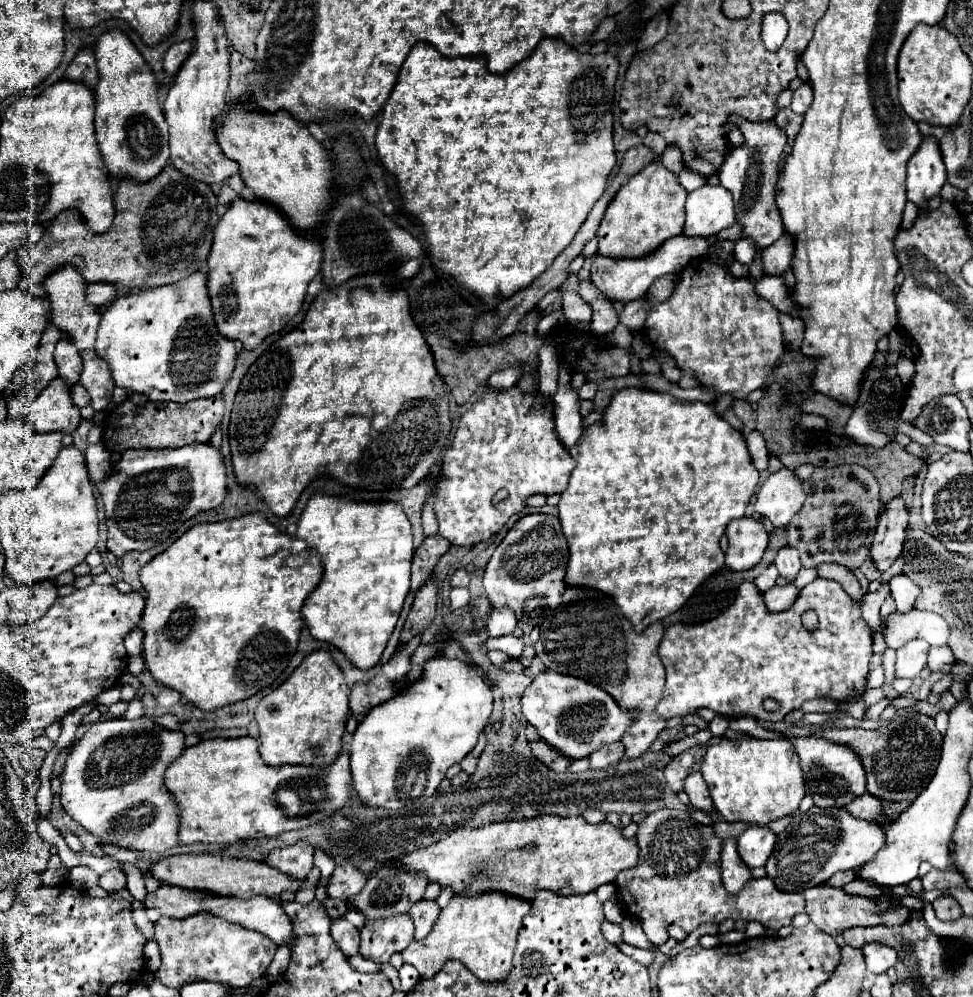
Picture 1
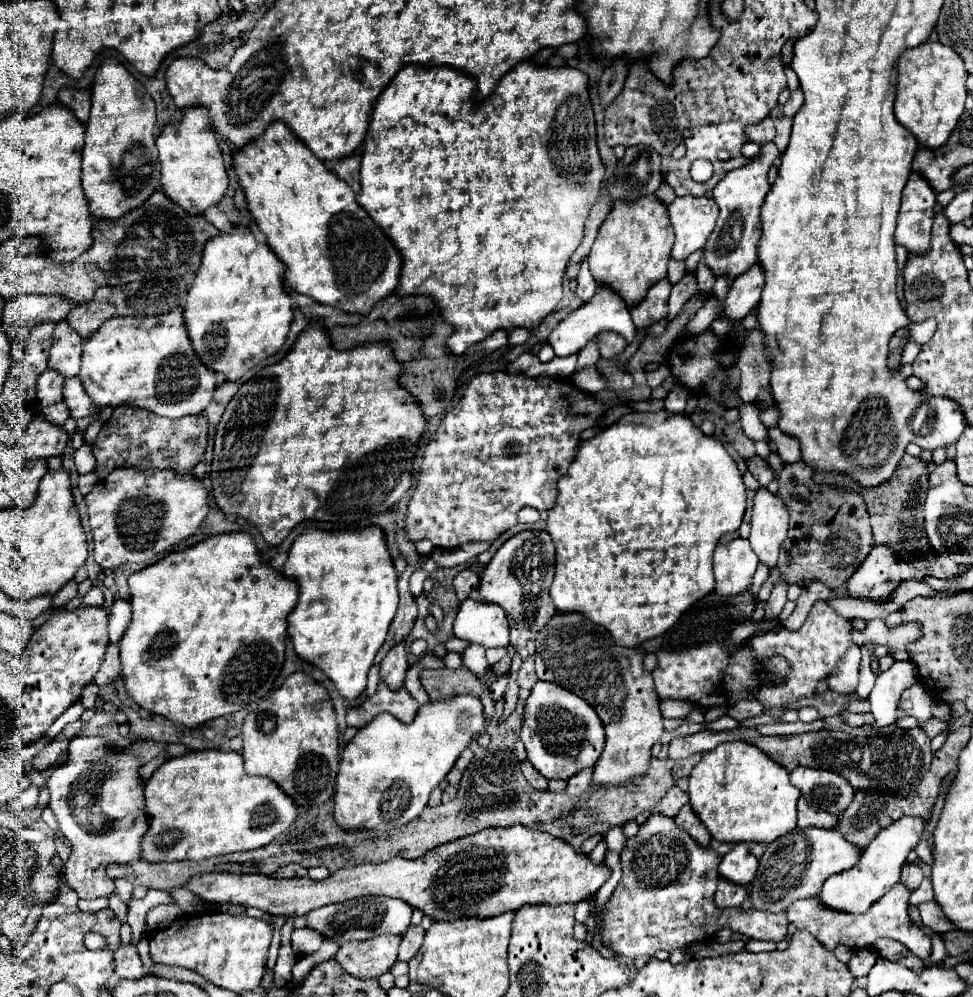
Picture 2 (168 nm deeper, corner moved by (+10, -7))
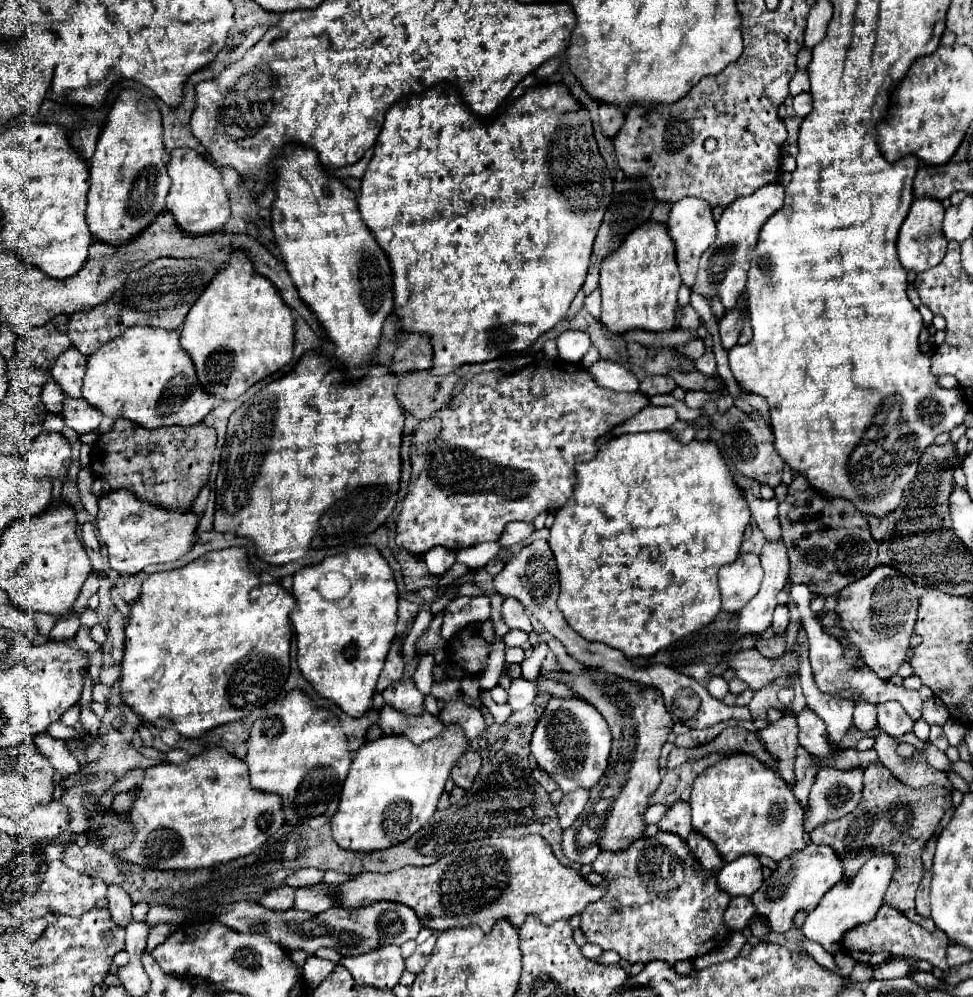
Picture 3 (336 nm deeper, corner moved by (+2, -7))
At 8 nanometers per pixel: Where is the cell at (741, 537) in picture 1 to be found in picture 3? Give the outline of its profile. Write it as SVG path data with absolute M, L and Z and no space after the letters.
M740 555L732 565L724 565L718 573L722 593L722 611L740 613L740 609L756 597L762 583L762 565L756 555Z

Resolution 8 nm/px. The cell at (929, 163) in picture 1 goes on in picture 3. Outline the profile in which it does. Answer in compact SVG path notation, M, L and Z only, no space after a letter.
M914 201L912 203L910 213L898 233L898 257L906 271L920 273L930 267L936 267L944 259L948 241L944 239L944 233L940 233L942 217L944 217L944 209L940 201Z

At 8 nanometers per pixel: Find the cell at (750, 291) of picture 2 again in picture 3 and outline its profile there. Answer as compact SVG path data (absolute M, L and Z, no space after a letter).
M734 309L734 313L728 313L720 319L720 339L722 339L722 347L726 351L730 351L736 341L738 341L738 335L740 335L740 327L742 327L742 321L748 317L748 313L744 309Z

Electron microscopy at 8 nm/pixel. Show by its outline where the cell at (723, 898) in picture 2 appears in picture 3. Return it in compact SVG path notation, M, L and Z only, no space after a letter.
M734 897L724 913L724 923L730 931L744 931L754 915L756 909L748 897Z

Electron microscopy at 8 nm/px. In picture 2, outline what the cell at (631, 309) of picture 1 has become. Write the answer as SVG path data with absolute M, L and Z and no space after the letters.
M662 279L656 285L652 285L646 293L646 297L634 305L630 309L630 315L634 319L634 325L638 329L644 329L656 321L660 321L660 317L668 315L668 297L670 297L670 281Z

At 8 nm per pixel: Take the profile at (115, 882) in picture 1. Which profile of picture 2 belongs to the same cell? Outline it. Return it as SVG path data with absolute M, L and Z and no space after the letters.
M114 891L114 893L112 893L108 899L110 899L110 907L114 909L116 917L118 917L118 919L124 923L124 921L126 921L126 903L120 899L120 895L118 895L116 891Z

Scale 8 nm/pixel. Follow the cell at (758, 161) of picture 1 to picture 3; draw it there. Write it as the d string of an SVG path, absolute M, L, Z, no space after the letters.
M768 185L764 189L758 189L756 193L748 197L736 199L728 209L722 213L718 221L718 235L710 249L704 251L700 259L700 269L696 275L696 281L692 285L692 291L714 299L720 297L724 305L724 313L730 313L738 301L738 297L744 293L744 285L748 279L748 261L752 255L752 249L756 247L756 233L760 233L760 225L768 221L774 213L780 211L784 205L784 187L782 185Z

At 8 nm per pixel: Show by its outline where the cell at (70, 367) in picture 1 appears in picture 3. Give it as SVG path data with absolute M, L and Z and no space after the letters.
M48 381L44 385L44 393L42 393L42 401L48 409L48 413L58 415L62 411L62 403L64 403L64 393L60 393L60 387L54 381Z

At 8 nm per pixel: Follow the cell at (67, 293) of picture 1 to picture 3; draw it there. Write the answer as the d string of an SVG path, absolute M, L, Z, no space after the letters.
M70 347L56 359L56 365L52 367L52 381L60 385L64 395L78 399L82 397L80 385L84 371L86 371L86 357L80 355L78 349Z

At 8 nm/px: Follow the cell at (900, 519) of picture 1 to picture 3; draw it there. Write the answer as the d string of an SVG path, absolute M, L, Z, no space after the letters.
M878 565L868 577L846 585L838 593L836 613L840 617L840 627L846 631L846 637L838 641L844 647L858 647L858 663L870 667L880 679L888 681L906 661L906 651L916 625L918 599L918 587L912 579L902 577L894 567Z

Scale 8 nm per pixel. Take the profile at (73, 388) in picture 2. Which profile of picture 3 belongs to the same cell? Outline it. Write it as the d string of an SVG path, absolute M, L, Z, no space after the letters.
M66 397L62 417L64 423L78 435L96 431L102 421L102 413L96 413L96 409L92 409L84 399L72 399L72 397Z

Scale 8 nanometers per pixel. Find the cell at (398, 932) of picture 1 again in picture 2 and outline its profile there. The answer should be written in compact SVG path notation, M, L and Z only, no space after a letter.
M380 935L366 941L348 941L336 953L336 961L354 977L374 979L396 963L400 935Z

